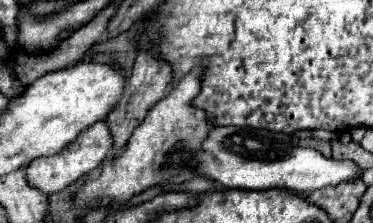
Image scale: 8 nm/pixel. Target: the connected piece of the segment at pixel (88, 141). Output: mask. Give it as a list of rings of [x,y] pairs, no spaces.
[[[96,122],[90,128],[86,128],[82,134],[78,134],[76,140],[68,144],[66,148],[62,148],[58,154],[30,162],[26,166],[26,180],[40,192],[46,192],[46,194],[60,192],[66,186],[70,186],[72,182],[76,182],[78,178],[86,176],[90,170],[94,170],[110,154],[110,150],[112,150],[112,136],[110,136],[108,124]]]

